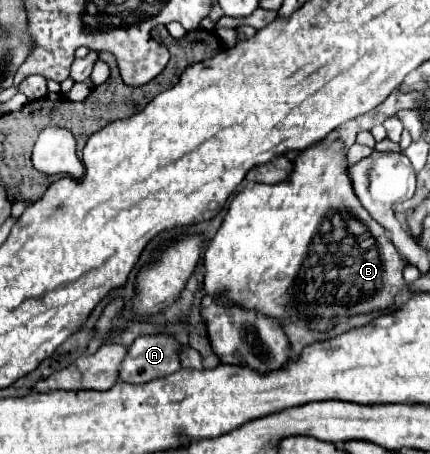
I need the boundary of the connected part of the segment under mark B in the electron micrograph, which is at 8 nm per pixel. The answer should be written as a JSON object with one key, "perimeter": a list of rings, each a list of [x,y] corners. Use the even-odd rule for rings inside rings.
{"perimeter":[[[333,141],[333,143],[317,143],[309,149],[305,149],[297,159],[295,159],[295,169],[293,173],[277,185],[265,185],[265,183],[253,183],[247,185],[245,189],[241,189],[235,199],[231,201],[231,207],[219,227],[219,231],[215,233],[215,237],[209,241],[205,255],[203,255],[203,267],[205,267],[205,275],[203,275],[203,289],[205,295],[211,297],[227,297],[227,301],[231,301],[237,307],[243,307],[247,311],[257,311],[263,313],[265,317],[271,317],[279,323],[303,323],[309,325],[315,319],[335,319],[335,317],[351,317],[351,315],[361,315],[361,313],[383,313],[389,307],[395,305],[395,297],[399,293],[403,293],[403,271],[407,267],[407,259],[395,249],[387,229],[383,229],[361,205],[359,199],[353,193],[349,175],[347,175],[347,167],[343,161],[343,143],[341,141]]]}

